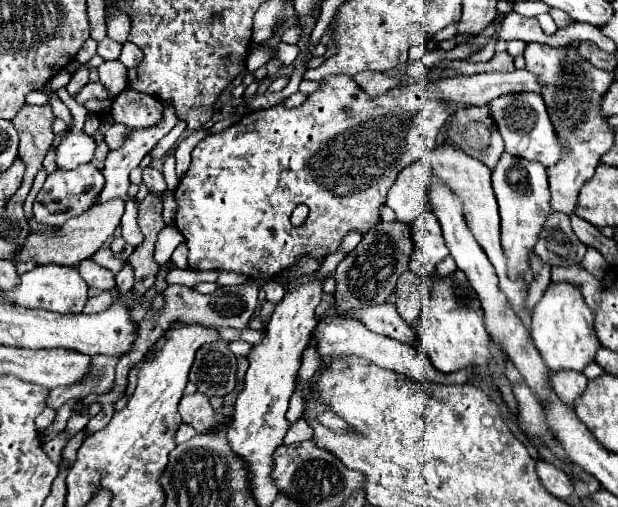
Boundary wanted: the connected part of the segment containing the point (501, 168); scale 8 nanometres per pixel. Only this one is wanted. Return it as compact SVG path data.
M503 154L495 172L493 172L493 190L499 202L501 216L501 246L507 258L507 274L509 278L521 278L529 270L529 258L535 250L537 238L551 216L551 194L547 184L545 166L539 162L525 162L523 158L511 158L511 154Z

